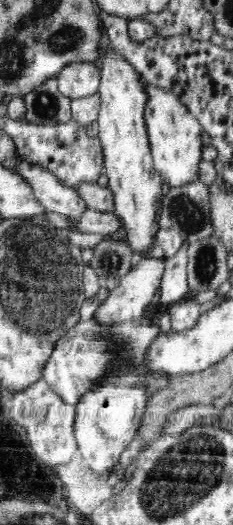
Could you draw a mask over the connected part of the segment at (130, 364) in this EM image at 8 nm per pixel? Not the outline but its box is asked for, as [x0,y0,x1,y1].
[44,315,172,407]

